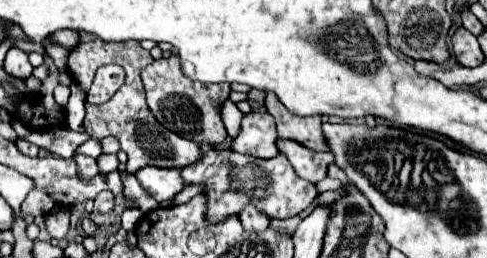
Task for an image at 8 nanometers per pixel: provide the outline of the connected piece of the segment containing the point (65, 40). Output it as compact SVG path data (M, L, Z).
M58 30L56 34L52 34L52 38L54 38L60 46L72 50L72 46L76 46L76 42L80 42L80 32L78 32L78 30Z

